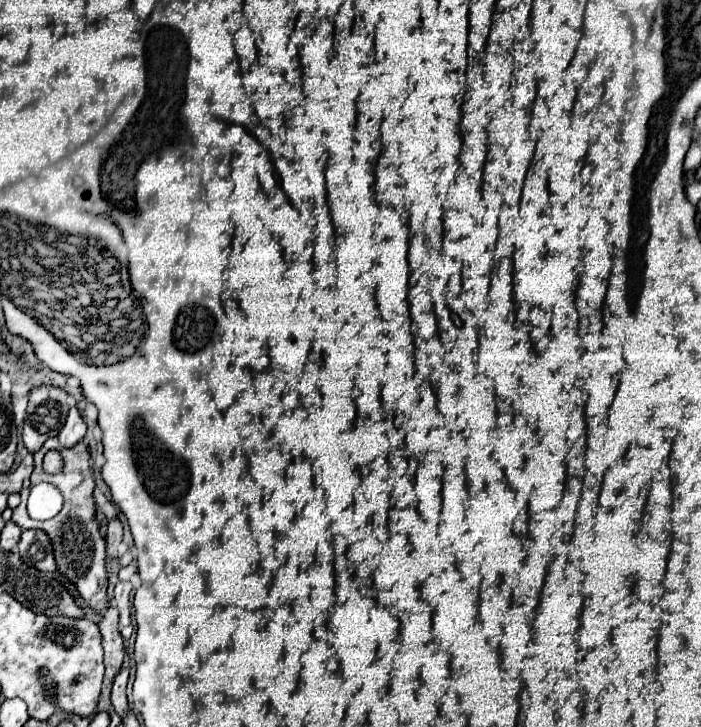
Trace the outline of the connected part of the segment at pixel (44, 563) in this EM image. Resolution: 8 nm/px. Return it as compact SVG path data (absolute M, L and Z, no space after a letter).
M28 529L22 533L22 539L18 543L18 551L22 555L22 561L36 571L42 573L54 573L56 563L50 547L50 539L46 539L46 533L38 529Z

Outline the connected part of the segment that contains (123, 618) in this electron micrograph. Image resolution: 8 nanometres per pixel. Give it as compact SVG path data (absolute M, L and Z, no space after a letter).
M118 581L116 589L114 589L114 605L120 613L118 617L118 625L126 627L130 623L130 591L132 591L132 583L130 581Z

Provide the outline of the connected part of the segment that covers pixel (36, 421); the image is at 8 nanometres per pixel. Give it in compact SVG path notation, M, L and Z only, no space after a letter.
M58 387L32 389L28 417L24 421L22 441L30 453L36 453L46 439L56 437L68 415L68 393Z

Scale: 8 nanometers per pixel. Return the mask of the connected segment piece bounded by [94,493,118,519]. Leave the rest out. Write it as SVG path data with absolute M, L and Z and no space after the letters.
M94 493L94 501L96 501L98 509L100 509L108 519L112 519L112 517L116 517L116 515L118 515L116 505L114 505L114 503L110 503L102 493Z

